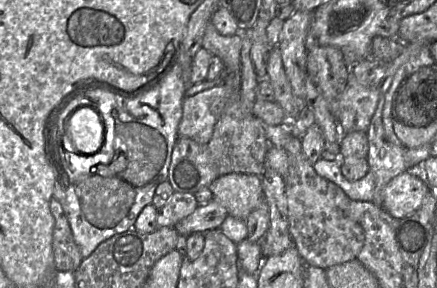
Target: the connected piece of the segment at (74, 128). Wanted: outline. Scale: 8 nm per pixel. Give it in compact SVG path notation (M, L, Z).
M88 104L88 109L78 113L75 117L67 119L67 129L72 142L80 153L92 155L97 153L104 140L98 112L94 106Z

